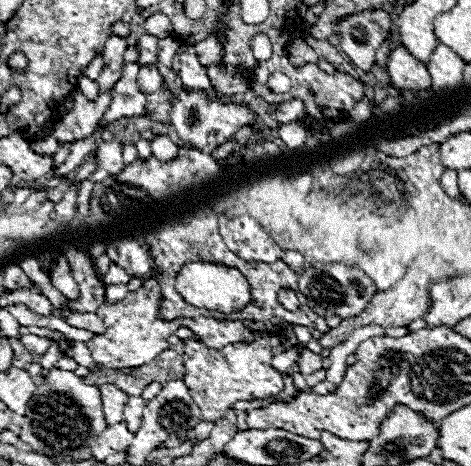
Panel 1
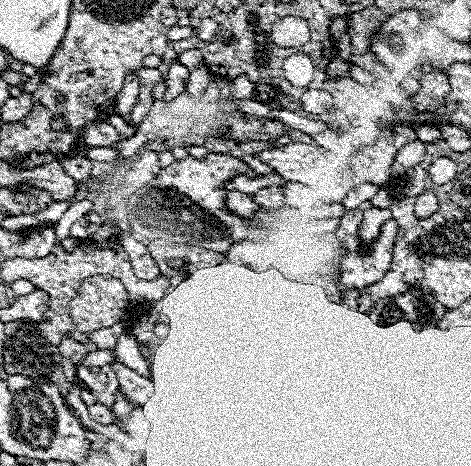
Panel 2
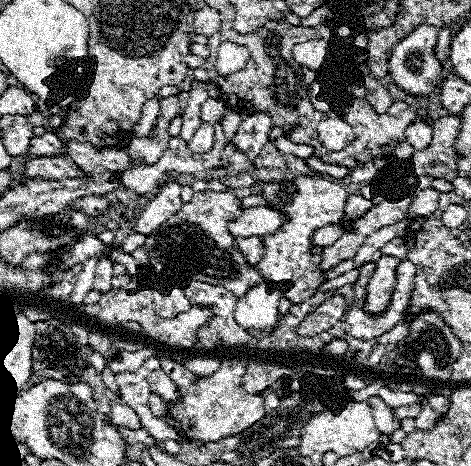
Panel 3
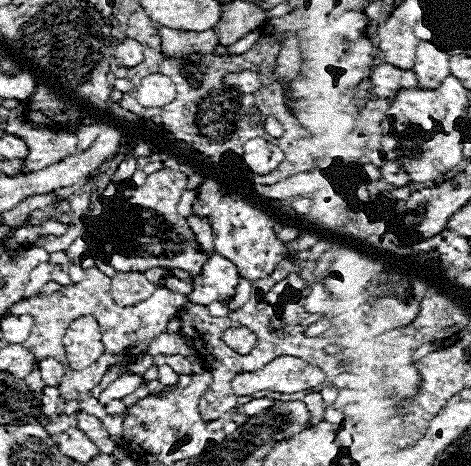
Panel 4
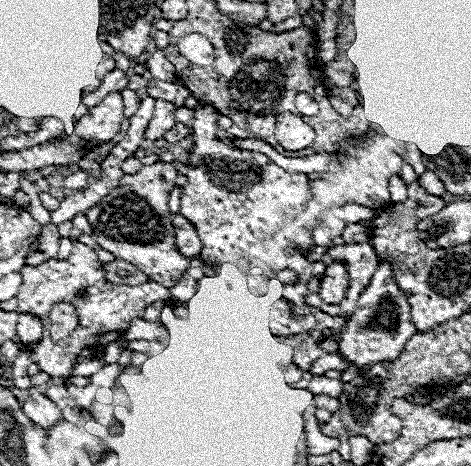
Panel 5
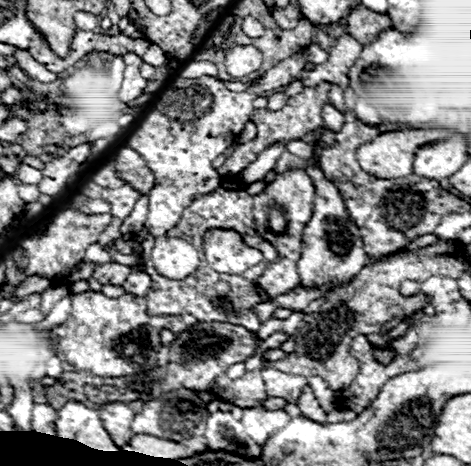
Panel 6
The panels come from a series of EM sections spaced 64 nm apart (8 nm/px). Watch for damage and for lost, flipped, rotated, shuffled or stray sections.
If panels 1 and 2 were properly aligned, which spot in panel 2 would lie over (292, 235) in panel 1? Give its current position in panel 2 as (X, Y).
(360, 281)

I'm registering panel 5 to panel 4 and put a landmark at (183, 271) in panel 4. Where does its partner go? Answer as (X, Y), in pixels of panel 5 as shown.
(169, 262)

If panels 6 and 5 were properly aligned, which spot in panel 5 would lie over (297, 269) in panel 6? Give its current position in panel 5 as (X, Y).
(344, 331)

